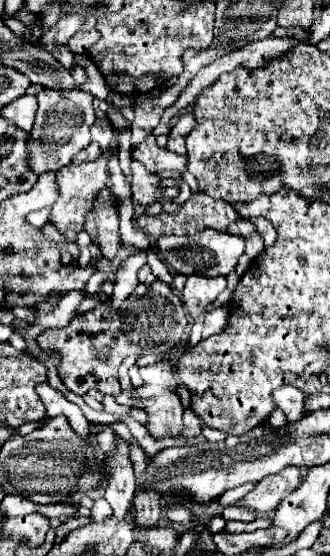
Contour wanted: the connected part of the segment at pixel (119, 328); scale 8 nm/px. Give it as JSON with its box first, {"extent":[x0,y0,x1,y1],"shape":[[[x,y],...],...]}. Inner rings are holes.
{"extent":[37,283,187,397],"shape":[[[153,283],[147,287],[147,295],[149,297],[145,297],[145,285],[139,285],[119,311],[113,311],[111,305],[105,303],[83,313],[83,317],[77,315],[65,329],[51,329],[37,337],[41,347],[55,349],[61,355],[59,377],[69,391],[85,395],[89,389],[98,389],[104,394],[117,397],[122,393],[119,382],[115,381],[117,369],[127,355],[165,353],[179,345],[187,327],[183,301],[171,291],[155,291]],[[105,347],[111,349],[111,357],[107,363],[99,363],[97,353]]]}

